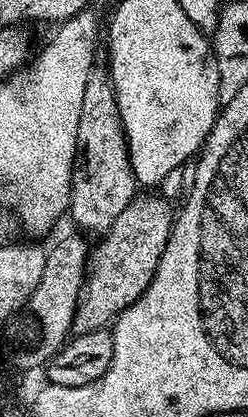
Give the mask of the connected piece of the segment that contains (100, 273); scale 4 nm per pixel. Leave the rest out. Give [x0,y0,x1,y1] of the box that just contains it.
[72,193,174,335]

